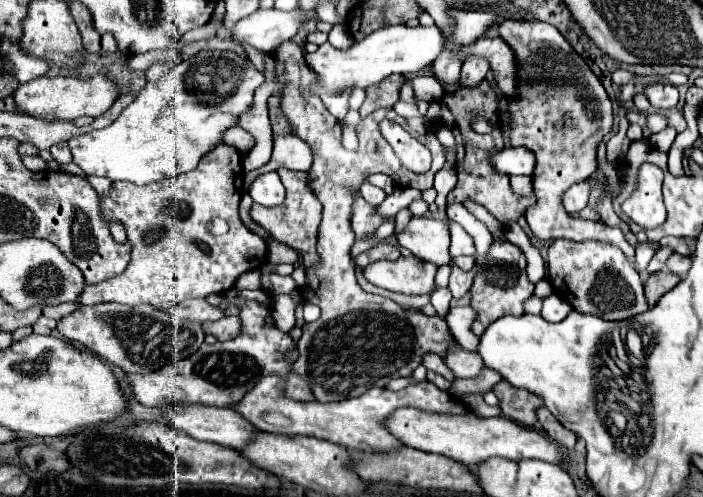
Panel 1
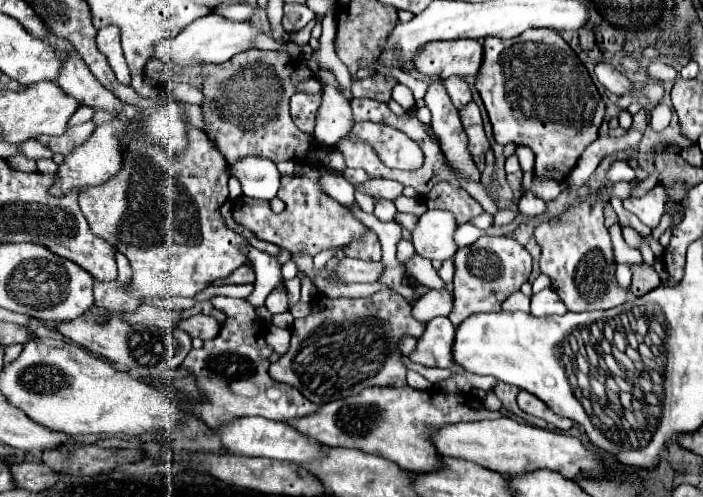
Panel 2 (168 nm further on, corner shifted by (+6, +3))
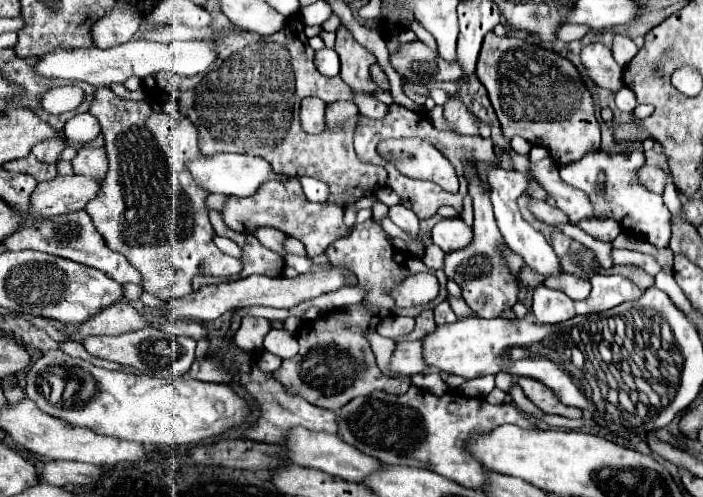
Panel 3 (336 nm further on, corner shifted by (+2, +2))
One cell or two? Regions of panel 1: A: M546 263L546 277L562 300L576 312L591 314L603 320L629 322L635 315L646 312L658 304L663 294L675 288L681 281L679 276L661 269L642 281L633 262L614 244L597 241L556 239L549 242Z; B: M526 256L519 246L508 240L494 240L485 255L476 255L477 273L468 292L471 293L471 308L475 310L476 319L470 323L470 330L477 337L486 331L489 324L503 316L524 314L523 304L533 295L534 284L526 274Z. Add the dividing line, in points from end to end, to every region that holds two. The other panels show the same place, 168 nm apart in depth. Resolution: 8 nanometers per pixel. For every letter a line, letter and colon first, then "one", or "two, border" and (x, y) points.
A: two, border (644, 281), (643, 293), (646, 302), (650, 306)
B: one

